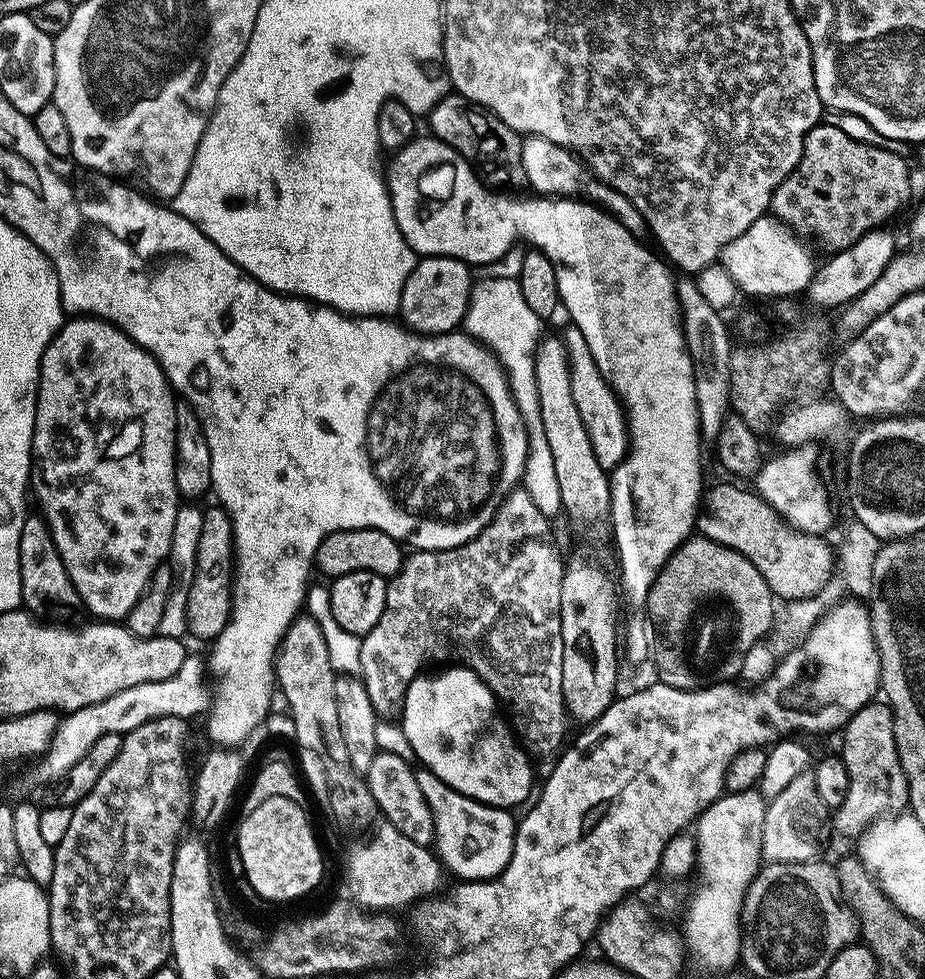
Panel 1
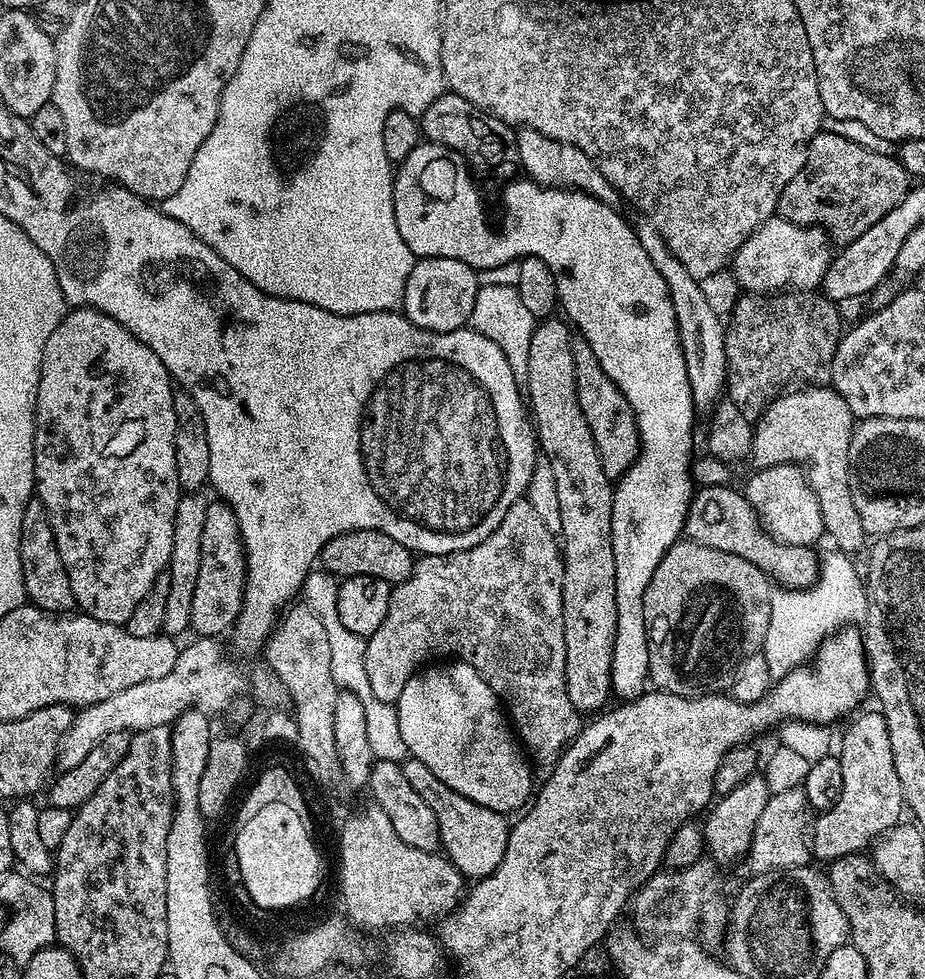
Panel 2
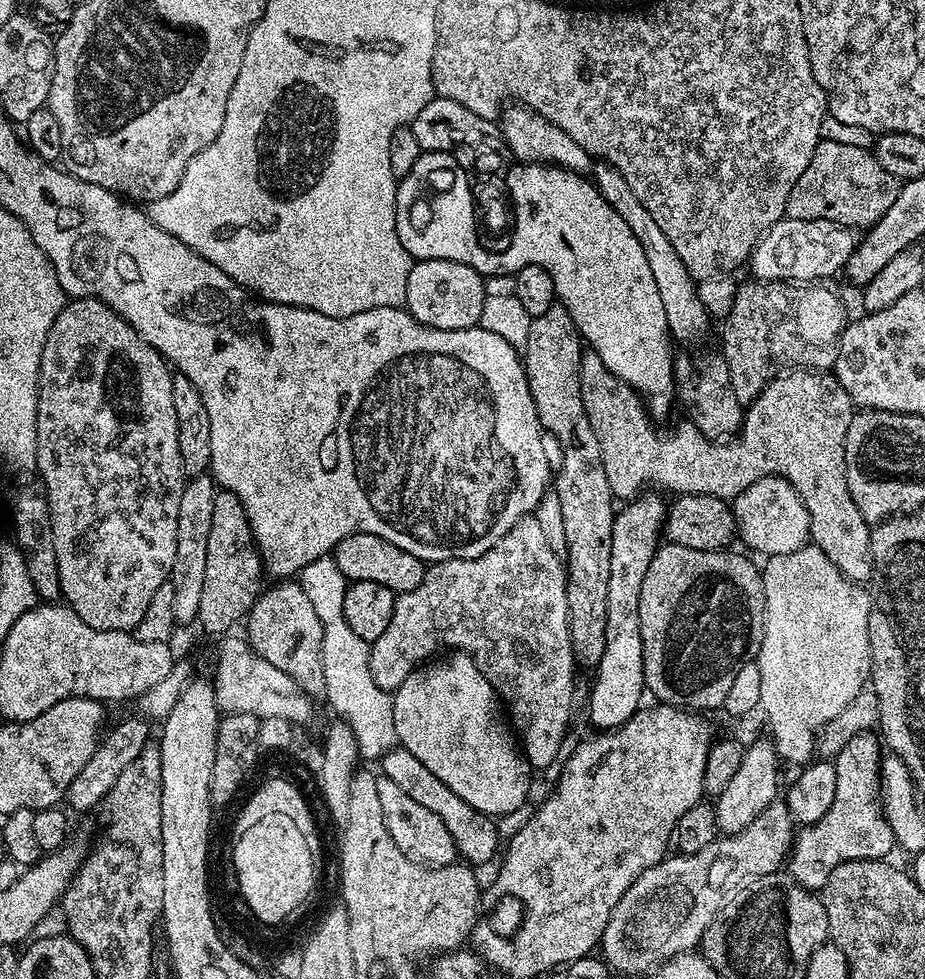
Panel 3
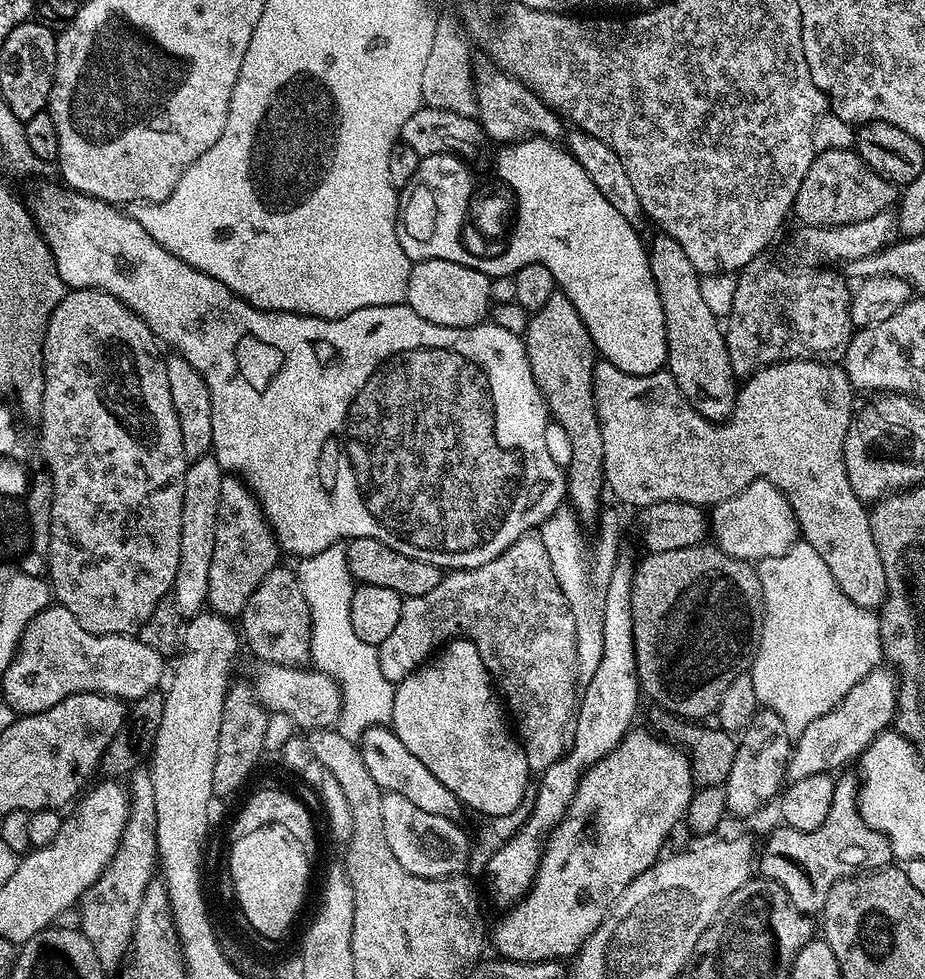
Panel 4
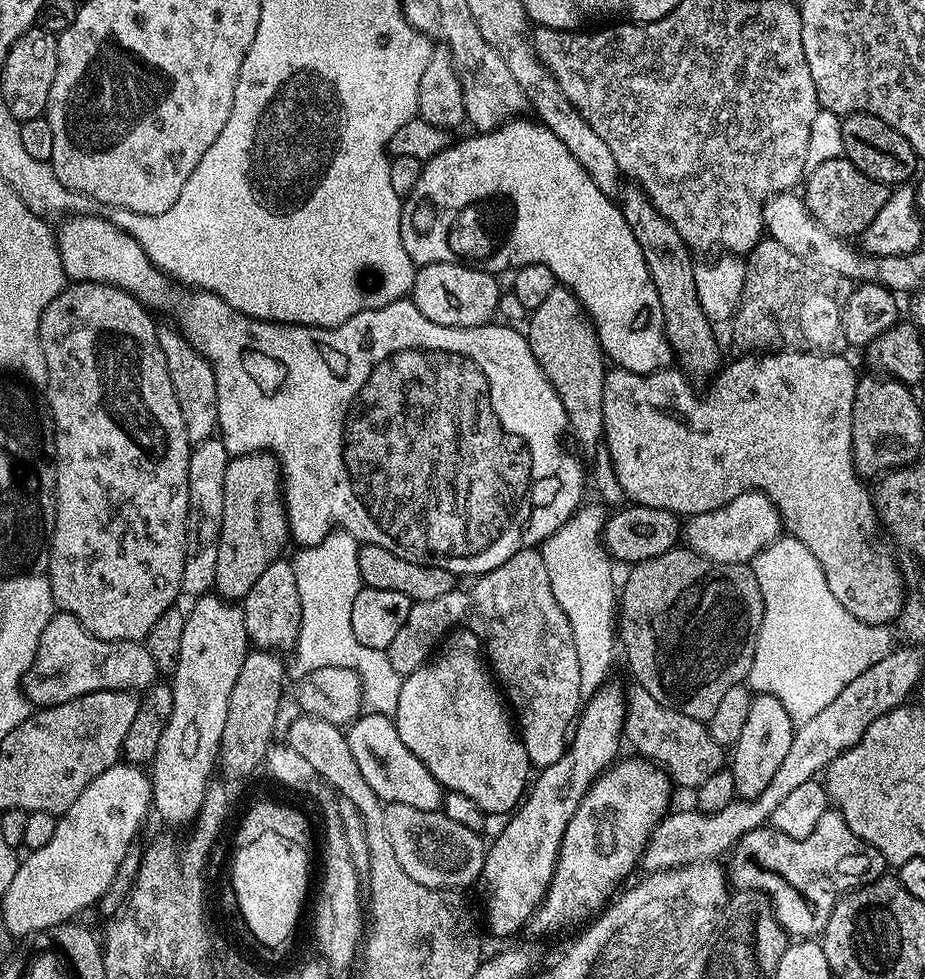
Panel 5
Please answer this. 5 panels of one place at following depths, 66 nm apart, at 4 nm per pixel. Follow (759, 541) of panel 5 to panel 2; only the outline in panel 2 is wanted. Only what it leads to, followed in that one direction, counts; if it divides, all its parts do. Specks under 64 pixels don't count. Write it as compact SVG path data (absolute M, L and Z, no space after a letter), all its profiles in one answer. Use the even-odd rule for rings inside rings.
M775 464L753 473L748 480L746 495L768 533L786 544L815 545L815 540L825 535L824 519L818 498L809 486L805 473L794 464Z

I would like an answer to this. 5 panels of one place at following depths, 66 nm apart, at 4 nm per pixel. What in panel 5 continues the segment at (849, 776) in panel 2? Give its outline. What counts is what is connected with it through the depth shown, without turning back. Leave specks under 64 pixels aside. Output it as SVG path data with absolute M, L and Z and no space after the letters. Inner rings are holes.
M835 810L822 814L810 838L801 840L790 838L771 826L750 830L731 849L731 856L732 861L727 861L726 864L726 875L729 881L740 890L763 892L772 901L772 910L776 914L776 920L792 938L819 937L823 933L834 906L847 892L853 892L855 888L860 888L863 884L879 880L886 872L884 855L862 838L858 838L858 834L854 834L850 826L846 826L842 814Z

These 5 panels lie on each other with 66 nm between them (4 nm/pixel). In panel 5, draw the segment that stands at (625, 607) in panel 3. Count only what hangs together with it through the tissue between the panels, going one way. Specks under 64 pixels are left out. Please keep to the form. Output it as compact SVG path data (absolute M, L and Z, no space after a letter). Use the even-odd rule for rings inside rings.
M613 682L601 685L592 696L587 697L562 758L558 758L554 766L546 766L535 773L522 803L510 815L510 826L506 826L506 830L502 830L500 836L491 837L484 854L482 880L483 884L485 883L485 890L488 891L488 928L494 935L512 936L519 928L523 929L536 913L536 909L544 900L544 895L548 893L548 883L554 874L562 834L566 834L566 826L570 826L574 810L578 810L592 781L604 769L611 768L621 755L620 744L622 748L626 718L625 699L625 689L623 687L620 689Z

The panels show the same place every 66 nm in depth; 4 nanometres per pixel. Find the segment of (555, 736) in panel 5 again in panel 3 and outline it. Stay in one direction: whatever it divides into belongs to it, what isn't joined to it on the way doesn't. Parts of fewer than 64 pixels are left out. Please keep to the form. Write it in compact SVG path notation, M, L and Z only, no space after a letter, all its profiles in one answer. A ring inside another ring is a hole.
M535 515L523 516L491 550L476 558L454 558L453 560L437 560L427 565L422 582L414 586L414 590L399 593L394 602L394 614L390 614L390 626L386 632L370 644L370 674L374 682L383 692L392 694L406 682L406 678L416 668L421 667L429 658L435 657L439 648L464 652L478 666L478 670L490 682L496 695L500 697L515 735L522 741L522 751L533 769L548 768L556 759L559 761L560 747L564 744L564 735L568 732L568 723L572 720L572 691L576 688L576 668L578 661L576 653L572 651L572 639L568 629L568 573L562 556L555 553L546 542L546 537L541 527L538 526Z

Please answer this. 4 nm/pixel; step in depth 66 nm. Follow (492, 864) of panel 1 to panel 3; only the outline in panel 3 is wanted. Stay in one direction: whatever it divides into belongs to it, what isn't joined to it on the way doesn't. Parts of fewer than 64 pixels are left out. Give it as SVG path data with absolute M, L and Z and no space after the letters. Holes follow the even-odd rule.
M397 746L391 752L387 752L382 758L383 764L383 775L387 779L398 782L398 786L402 786L402 790L406 790L406 794L410 794L410 798L414 798L414 802L426 806L426 810L438 814L438 818L442 818L442 822L446 822L446 830L450 830L450 838L454 838L457 853L469 865L484 864L495 854L498 833L496 820L493 817L487 816L485 812L474 810L474 806L470 806L470 802L458 798L458 794L454 794L454 790L450 790L442 781L434 778L434 774L430 774L430 770L426 770L426 766L422 766L422 762L418 762L418 758L414 758L414 754L410 754L402 747Z

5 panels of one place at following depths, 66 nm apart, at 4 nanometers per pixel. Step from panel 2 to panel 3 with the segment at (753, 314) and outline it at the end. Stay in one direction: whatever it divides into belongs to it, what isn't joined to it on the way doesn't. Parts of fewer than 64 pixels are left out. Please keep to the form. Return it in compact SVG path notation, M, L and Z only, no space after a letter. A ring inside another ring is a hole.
M748 278L736 289L734 306L730 314L723 317L724 329L720 332L720 351L726 358L730 370L730 386L738 394L738 402L745 406L762 394L764 387L785 370L828 370L838 358L839 340L850 315L844 309L840 296L824 288L820 282L785 282L783 280L757 280Z

